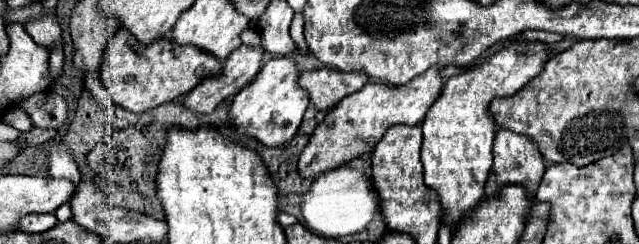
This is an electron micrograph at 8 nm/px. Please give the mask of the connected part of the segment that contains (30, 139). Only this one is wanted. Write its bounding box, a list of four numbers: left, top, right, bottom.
[21,128,55,146]

